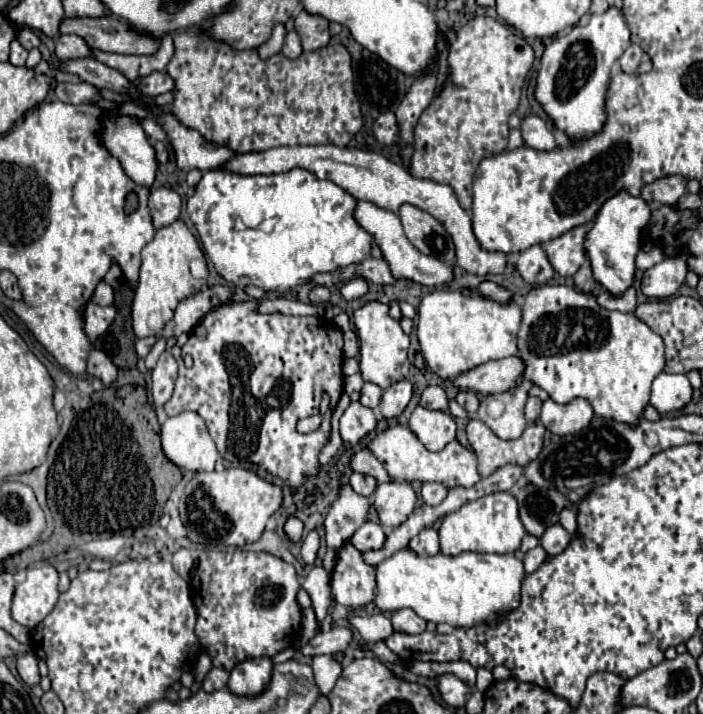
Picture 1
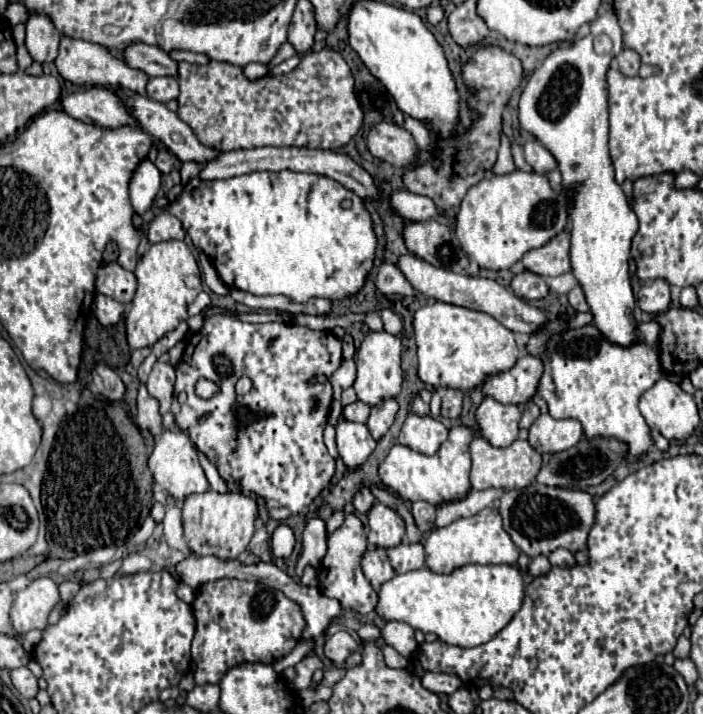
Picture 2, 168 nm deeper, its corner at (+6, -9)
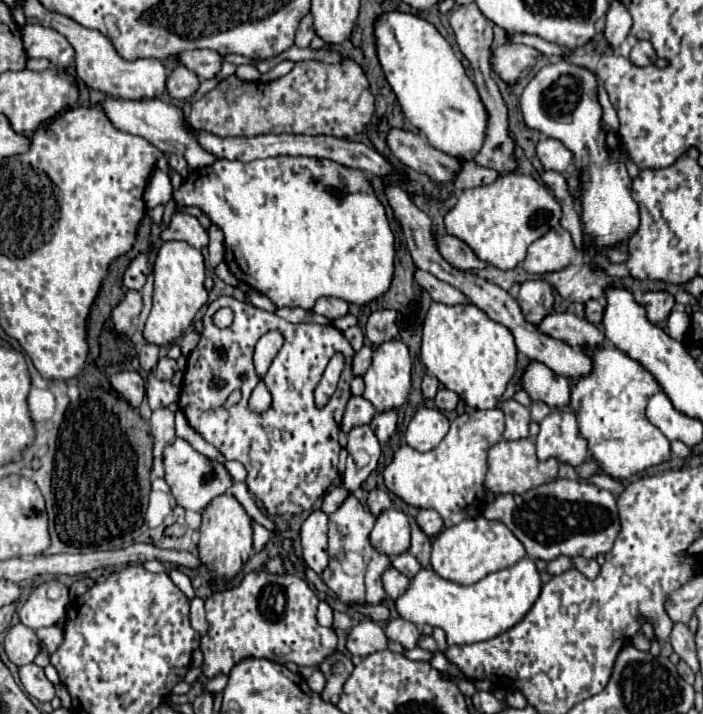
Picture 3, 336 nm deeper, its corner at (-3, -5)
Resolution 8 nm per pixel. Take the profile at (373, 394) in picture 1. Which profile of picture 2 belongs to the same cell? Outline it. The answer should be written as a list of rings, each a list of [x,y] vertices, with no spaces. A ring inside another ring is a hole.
[[[360,400],[344,406],[344,410],[342,410],[344,420],[354,420],[354,422],[362,422],[362,424],[368,420],[368,414],[370,414],[370,408]]]

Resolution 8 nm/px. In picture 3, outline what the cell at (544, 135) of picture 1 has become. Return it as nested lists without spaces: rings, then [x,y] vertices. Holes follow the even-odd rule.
[[[553,138],[539,140],[537,156],[545,170],[555,170],[555,172],[563,172],[573,160],[571,152],[567,148],[563,148],[563,144],[559,140],[553,140]]]

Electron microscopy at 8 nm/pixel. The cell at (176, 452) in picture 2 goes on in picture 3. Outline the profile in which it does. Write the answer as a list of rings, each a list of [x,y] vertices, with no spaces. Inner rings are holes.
[[[175,438],[171,444],[163,448],[163,464],[165,464],[165,482],[171,488],[177,504],[195,512],[201,512],[215,496],[225,494],[231,486],[231,476],[225,468],[215,468],[215,462],[199,454],[187,440]]]

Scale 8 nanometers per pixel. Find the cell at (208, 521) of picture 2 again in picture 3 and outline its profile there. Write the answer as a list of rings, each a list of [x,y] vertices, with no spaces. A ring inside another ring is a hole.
[[[221,494],[213,498],[205,510],[201,520],[201,540],[199,540],[199,558],[203,566],[207,568],[209,576],[219,576],[221,582],[227,582],[231,576],[235,576],[241,566],[247,562],[251,550],[253,550],[253,524],[251,516],[245,512],[245,508],[239,504],[239,500],[231,494]]]

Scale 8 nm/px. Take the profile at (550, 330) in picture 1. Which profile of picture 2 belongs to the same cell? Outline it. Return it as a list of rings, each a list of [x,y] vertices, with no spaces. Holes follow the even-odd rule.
[[[568,318],[548,320],[548,322],[544,324],[544,328],[542,328],[536,336],[530,336],[530,340],[528,340],[528,344],[526,344],[526,350],[528,350],[530,354],[536,354],[538,358],[542,358],[542,362],[544,362],[544,374],[542,374],[542,380],[540,380],[540,386],[538,386],[538,396],[542,396],[542,398],[548,402],[548,408],[550,408],[550,416],[552,416],[552,418],[574,418],[574,420],[578,420],[578,422],[582,424],[582,428],[584,428],[586,438],[598,438],[598,436],[602,436],[602,438],[616,438],[616,440],[624,442],[624,444],[628,446],[628,452],[626,452],[626,460],[628,460],[628,462],[636,462],[636,460],[640,460],[640,458],[644,458],[644,456],[648,454],[648,448],[654,444],[654,440],[652,440],[652,436],[650,436],[648,424],[644,422],[644,418],[642,418],[642,414],[640,414],[640,410],[638,410],[638,398],[640,398],[646,390],[650,390],[650,388],[656,384],[656,380],[662,376],[662,368],[660,368],[660,360],[658,360],[658,352],[656,352],[656,350],[652,350],[646,342],[638,342],[638,344],[634,344],[634,346],[630,346],[630,348],[614,346],[614,344],[606,342],[606,338],[600,334],[600,330],[598,330],[594,324],[582,326],[582,328],[578,328],[578,330],[570,330],[570,328],[568,328]]]

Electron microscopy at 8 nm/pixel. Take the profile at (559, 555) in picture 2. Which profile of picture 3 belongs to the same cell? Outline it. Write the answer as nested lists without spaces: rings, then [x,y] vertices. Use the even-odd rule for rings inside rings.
[[[575,556],[575,558],[571,558],[571,562],[573,562],[573,568],[577,568],[587,578],[595,578],[599,574],[599,564],[595,560],[585,560],[581,556]]]

